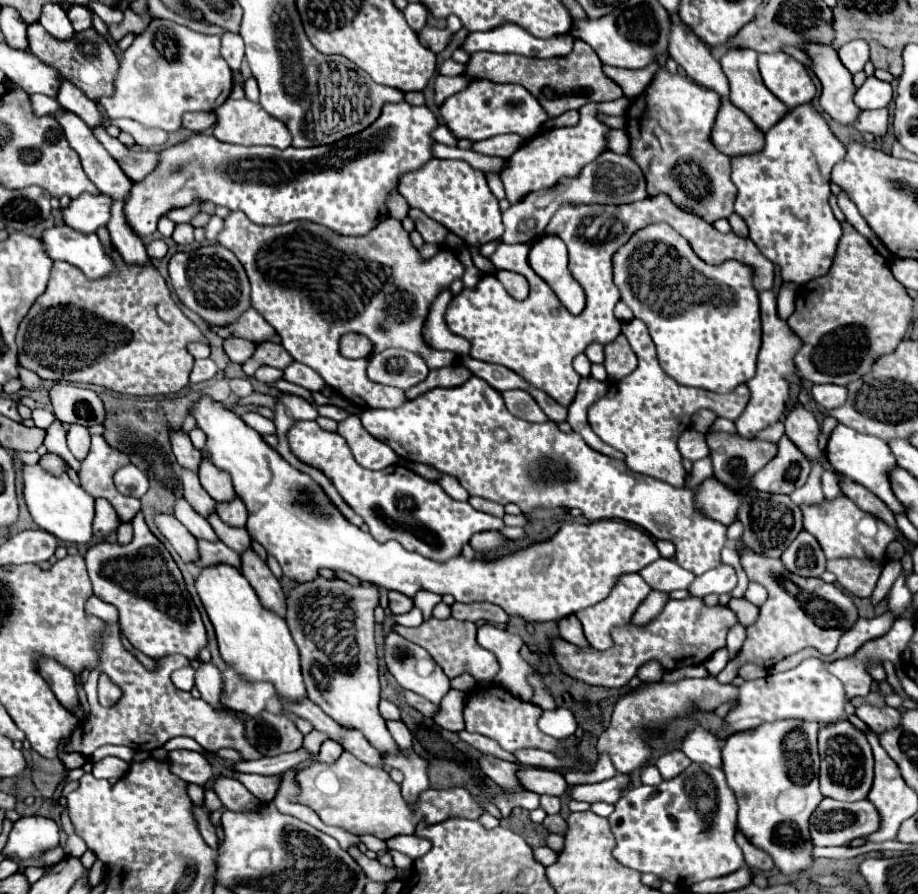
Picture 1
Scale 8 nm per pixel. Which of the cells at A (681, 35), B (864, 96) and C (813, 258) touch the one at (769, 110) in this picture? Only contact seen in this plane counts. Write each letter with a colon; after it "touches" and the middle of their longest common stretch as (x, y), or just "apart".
A: touches (725, 75)
B: apart
C: touches (777, 120)

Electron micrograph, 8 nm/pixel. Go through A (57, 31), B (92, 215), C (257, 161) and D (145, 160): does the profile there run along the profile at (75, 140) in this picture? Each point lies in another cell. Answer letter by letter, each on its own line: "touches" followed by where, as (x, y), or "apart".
A: apart
B: touches (106, 194)
C: touches (130, 195)
D: touches (114, 158)

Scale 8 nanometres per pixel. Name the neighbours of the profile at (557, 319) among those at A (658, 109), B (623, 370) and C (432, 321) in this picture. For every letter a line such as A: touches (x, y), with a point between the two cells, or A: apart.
A: touches (680, 206)
B: touches (613, 340)
C: touches (448, 325)

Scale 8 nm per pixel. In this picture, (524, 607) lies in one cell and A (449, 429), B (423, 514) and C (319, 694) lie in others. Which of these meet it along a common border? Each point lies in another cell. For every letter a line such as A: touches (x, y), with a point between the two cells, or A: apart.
A: touches (628, 522)
B: touches (411, 550)
C: touches (308, 582)

